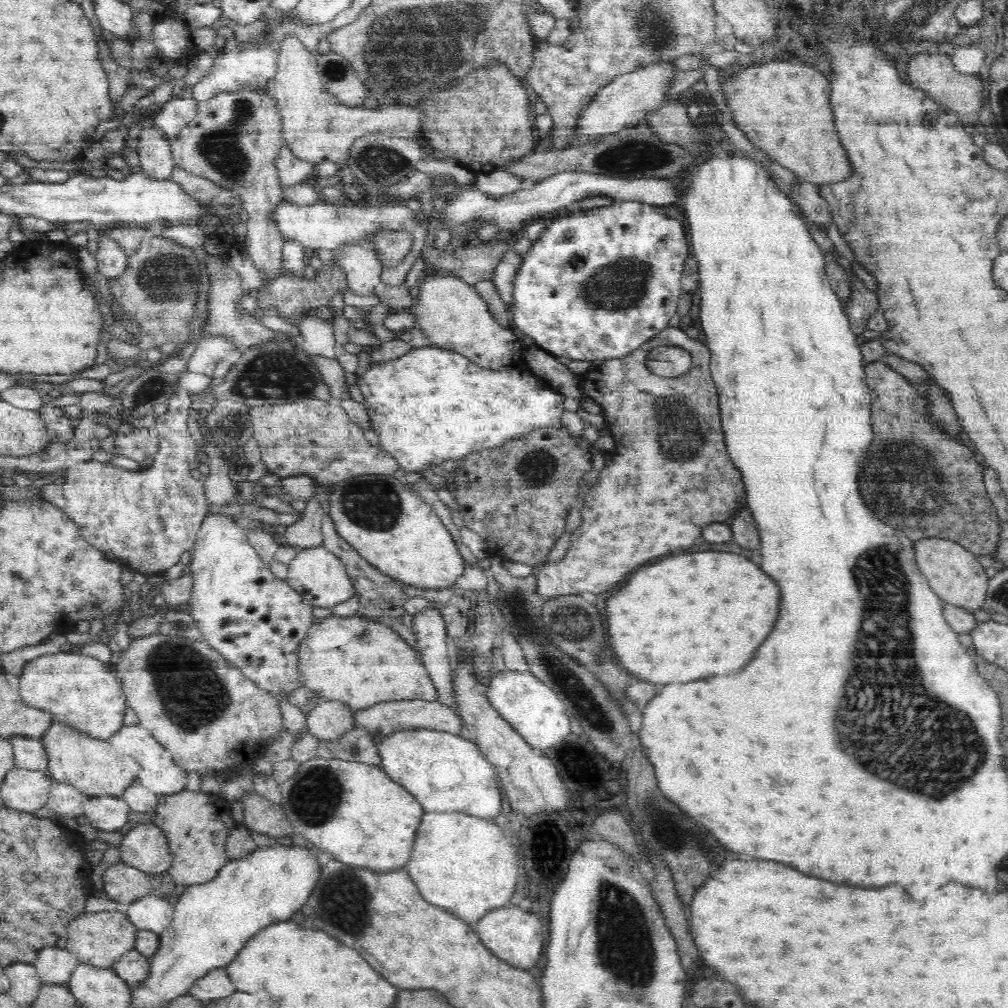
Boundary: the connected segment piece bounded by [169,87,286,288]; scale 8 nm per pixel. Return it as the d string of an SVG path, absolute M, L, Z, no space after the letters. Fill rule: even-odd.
M250 87L216 93L216 96L197 104L195 117L176 138L170 139L169 142L176 167L211 180L216 186L234 192L236 196L240 197L243 211L248 214L246 222L248 230L243 247L253 260L255 268L268 277L260 288L268 287L277 277L281 276L282 249L286 242L275 228L275 222L271 216L273 210L284 201L278 169L274 165L278 152L285 146L282 117L280 117L276 99L269 91L258 91L258 89L250 89Z

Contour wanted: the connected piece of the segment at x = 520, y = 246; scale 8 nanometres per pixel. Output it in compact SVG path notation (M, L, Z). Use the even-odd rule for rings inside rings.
M525 234L514 236L511 241L493 245L483 243L474 248L460 248L449 251L437 249L436 247L426 247L425 244L421 247L420 258L425 260L425 266L431 267L442 273L452 273L453 276L460 278L463 282L470 285L476 285L481 281L490 281L493 278L495 266L501 262L506 251L514 250L515 253L524 256L526 252L532 247L531 241Z

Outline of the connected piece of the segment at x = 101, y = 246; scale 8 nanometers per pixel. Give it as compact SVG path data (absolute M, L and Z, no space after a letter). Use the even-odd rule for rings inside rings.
M110 230L97 233L97 270L109 281L118 278L127 267L127 254L110 237Z

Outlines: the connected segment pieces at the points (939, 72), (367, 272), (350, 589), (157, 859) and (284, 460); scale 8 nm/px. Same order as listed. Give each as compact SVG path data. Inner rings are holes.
M918 53L913 56L908 64L908 82L917 89L923 90L936 102L945 106L958 115L964 125L976 125L979 123L978 116L982 110L982 80L977 75L960 73L950 58L946 55Z
M340 246L333 253L333 262L344 269L348 290L352 290L354 294L368 296L381 283L383 266L369 246Z
M323 546L302 549L288 564L286 581L314 607L327 608L346 602L355 594L354 585L342 561Z
M154 824L132 827L120 842L121 862L153 876L166 872L173 862L170 846L162 829Z
M314 398L298 400L294 404L282 406L256 406L249 410L249 421L252 423L253 438L258 441L261 459L269 473L286 478L308 476L314 478L321 491L329 489L346 478L361 475L394 475L398 462L380 445L373 446L364 439L364 430L350 421L348 414L338 402L322 401Z

